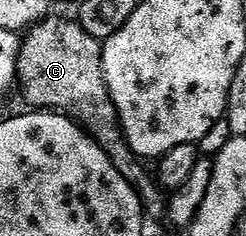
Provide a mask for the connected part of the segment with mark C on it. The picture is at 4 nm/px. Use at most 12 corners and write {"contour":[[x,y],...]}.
{"contour":[[47,16],[19,43],[31,109],[79,123],[162,220],[165,193],[123,135],[102,45]]}

